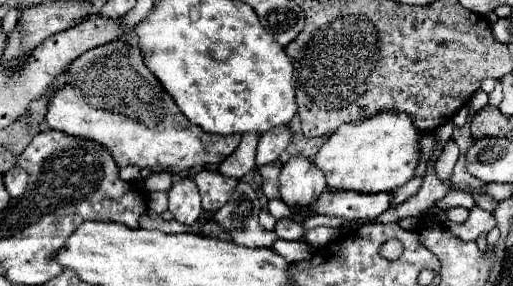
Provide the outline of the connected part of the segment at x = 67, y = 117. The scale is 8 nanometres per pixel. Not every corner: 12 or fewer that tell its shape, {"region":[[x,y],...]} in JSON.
{"region":[[142,51],[70,63],[46,123],[120,167],[218,167],[242,135],[190,123]]}

